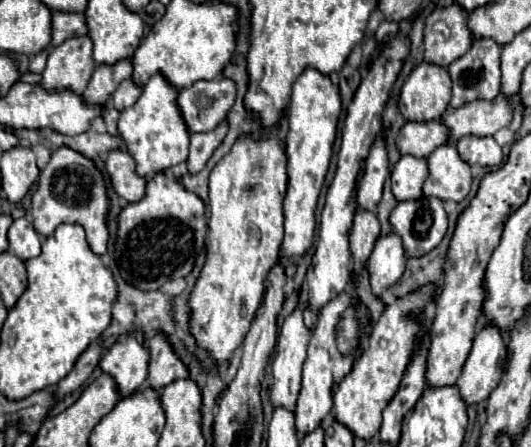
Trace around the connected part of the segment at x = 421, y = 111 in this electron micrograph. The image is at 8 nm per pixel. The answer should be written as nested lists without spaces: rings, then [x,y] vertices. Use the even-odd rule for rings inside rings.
[[[421,63],[403,83],[397,107],[407,121],[433,121],[441,119],[449,105],[451,79],[445,67]]]

